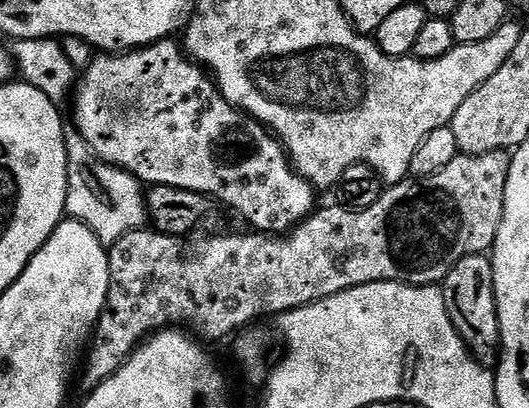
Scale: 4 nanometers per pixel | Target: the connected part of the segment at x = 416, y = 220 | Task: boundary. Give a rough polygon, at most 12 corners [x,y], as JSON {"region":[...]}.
{"region":[[509,151],[459,153],[284,237],[107,247],[84,356],[236,336],[364,283],[444,284],[492,248]]}

